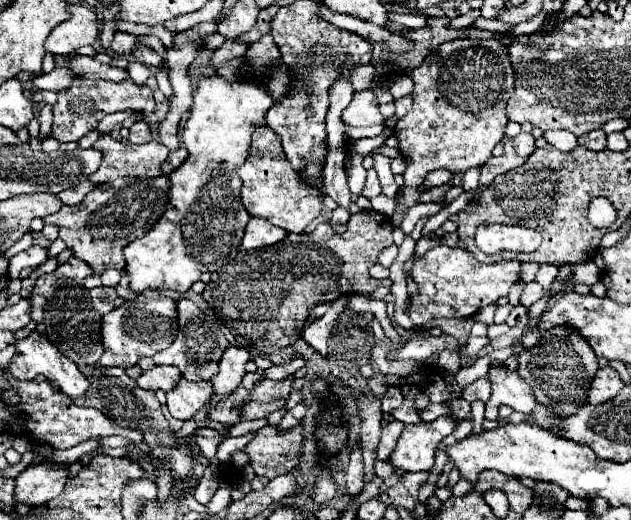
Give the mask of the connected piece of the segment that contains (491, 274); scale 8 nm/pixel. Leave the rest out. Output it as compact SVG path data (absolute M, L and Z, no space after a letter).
M435 245L413 263L413 281L417 283L417 295L407 299L407 315L413 325L425 325L437 317L473 317L481 307L495 303L499 297L509 293L509 287L519 277L519 261L499 261L485 265L477 261L469 251L459 247Z

